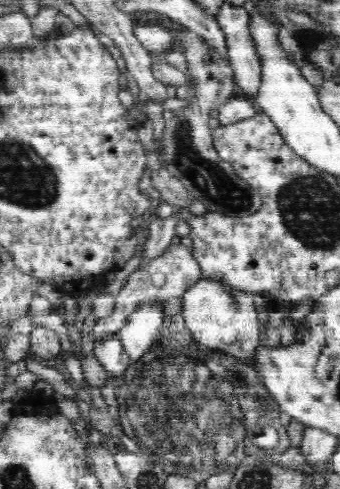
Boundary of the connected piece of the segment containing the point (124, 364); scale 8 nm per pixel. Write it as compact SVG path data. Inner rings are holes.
M117 335L98 340L94 345L94 354L99 363L114 377L125 373L129 365L131 365L122 341Z

